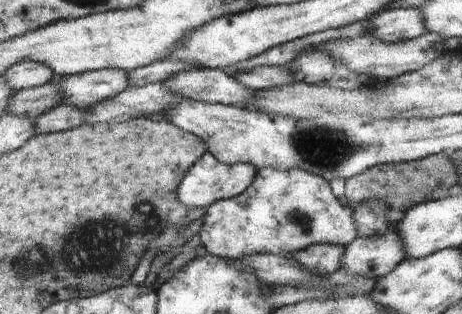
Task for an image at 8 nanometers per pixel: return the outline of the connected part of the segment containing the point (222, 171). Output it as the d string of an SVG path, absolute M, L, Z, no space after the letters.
M208 152L193 167L192 171L185 177L184 183L178 191L182 205L189 207L209 207L219 199L238 198L241 193L247 191L256 179L257 167L253 164L240 163L232 166L221 163L214 153Z

